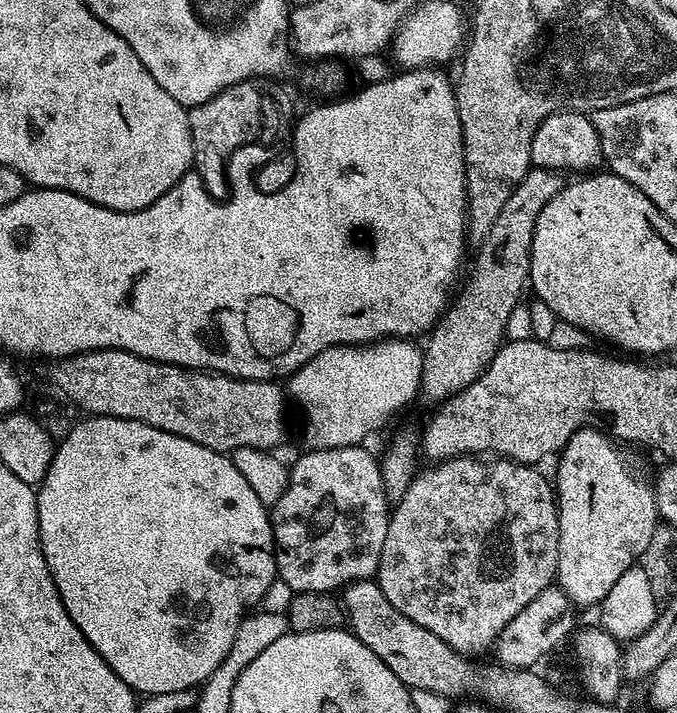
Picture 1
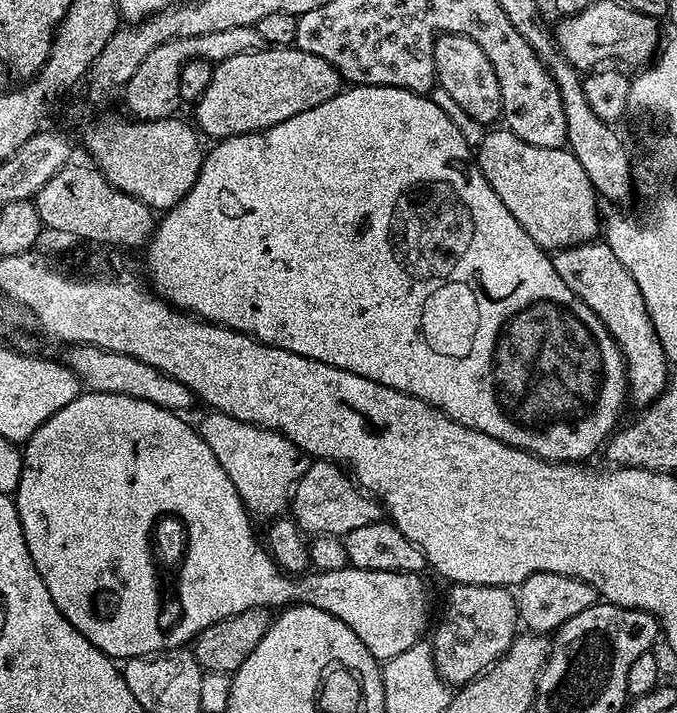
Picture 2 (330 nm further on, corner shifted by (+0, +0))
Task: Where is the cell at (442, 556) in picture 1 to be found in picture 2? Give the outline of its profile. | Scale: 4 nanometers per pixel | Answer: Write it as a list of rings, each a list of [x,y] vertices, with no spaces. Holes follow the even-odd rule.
[[[452,584],[449,589],[448,597],[444,600],[444,613],[437,624],[435,621],[430,632],[432,657],[436,673],[444,679],[445,684],[463,686],[487,672],[516,639],[516,598],[507,587],[485,584]]]

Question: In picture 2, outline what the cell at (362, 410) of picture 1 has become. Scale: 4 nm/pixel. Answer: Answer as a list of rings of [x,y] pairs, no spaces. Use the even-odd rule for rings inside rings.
[[[215,410],[207,414],[209,416],[198,424],[200,437],[214,450],[218,466],[222,466],[230,482],[234,482],[234,490],[238,490],[244,507],[257,517],[279,517],[283,513],[280,511],[289,507],[292,489],[306,467],[300,449],[271,428],[259,428],[257,424],[247,424]]]

